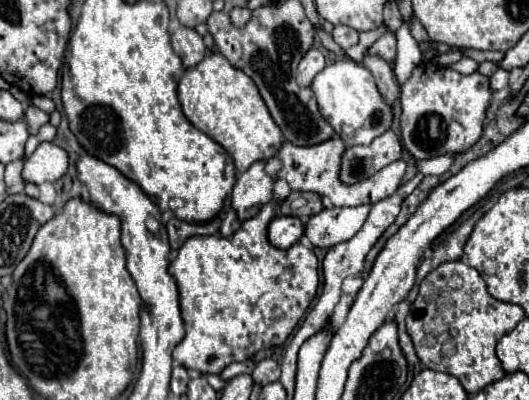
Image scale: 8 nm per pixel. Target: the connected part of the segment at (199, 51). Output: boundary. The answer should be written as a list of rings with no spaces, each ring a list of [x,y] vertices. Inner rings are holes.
[[[179,27],[171,35],[173,51],[181,57],[183,67],[195,67],[205,57],[205,43],[203,37],[191,27]]]

